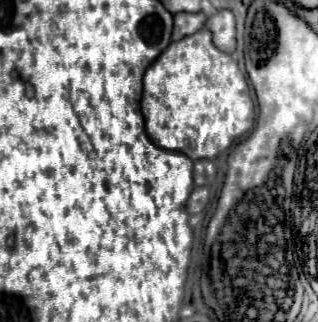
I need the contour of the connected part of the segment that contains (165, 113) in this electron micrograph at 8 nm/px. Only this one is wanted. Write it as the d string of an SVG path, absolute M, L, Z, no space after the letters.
M207 28L171 42L151 68L147 68L143 84L141 114L145 132L159 148L183 152L191 160L213 160L235 138L245 136L253 128L255 110L247 92L247 80L235 58L213 44Z

